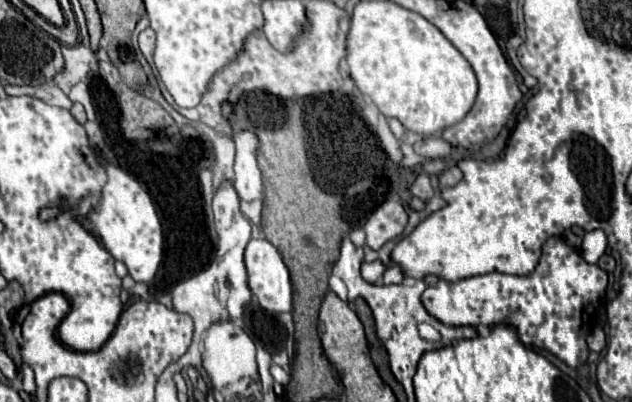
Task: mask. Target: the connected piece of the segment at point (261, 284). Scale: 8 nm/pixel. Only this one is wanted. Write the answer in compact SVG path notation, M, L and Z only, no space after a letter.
M250 239L244 263L248 269L248 285L258 297L260 308L269 314L292 311L290 275L276 247L266 239Z

